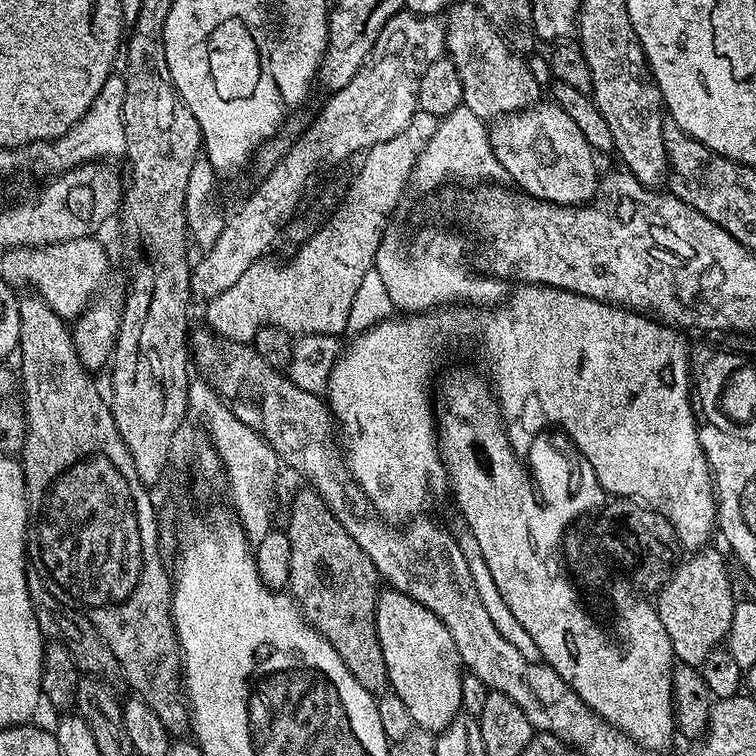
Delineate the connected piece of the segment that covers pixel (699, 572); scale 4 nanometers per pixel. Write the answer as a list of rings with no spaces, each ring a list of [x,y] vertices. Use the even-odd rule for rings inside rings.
[[[709,546],[689,555],[689,560],[681,559],[663,581],[660,597],[654,600],[662,626],[666,626],[666,634],[670,634],[672,655],[681,664],[703,664],[713,650],[727,641],[730,624],[734,622],[738,596],[732,593],[732,580],[728,577],[723,554],[714,548]]]

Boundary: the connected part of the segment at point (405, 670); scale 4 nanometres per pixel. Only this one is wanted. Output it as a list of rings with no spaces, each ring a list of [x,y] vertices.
[[[395,590],[381,591],[380,597],[377,598],[376,625],[382,646],[382,658],[386,658],[391,691],[396,692],[398,698],[402,698],[402,702],[406,705],[406,710],[410,710],[410,718],[415,727],[433,734],[444,732],[446,726],[450,726],[450,722],[454,722],[456,717],[461,715],[464,707],[462,698],[464,676],[458,646],[454,646],[454,638],[450,638],[450,630],[446,630],[446,626],[442,626],[442,618],[426,610],[422,602],[414,602],[414,598]]]

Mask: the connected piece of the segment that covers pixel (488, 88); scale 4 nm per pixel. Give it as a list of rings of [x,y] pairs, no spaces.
[[[453,3],[446,13],[446,27],[444,30],[444,46],[447,59],[452,60],[454,70],[458,70],[458,78],[462,80],[463,107],[470,109],[478,118],[491,122],[497,116],[508,116],[512,112],[521,112],[541,99],[540,84],[534,73],[528,69],[523,55],[513,52],[512,45],[507,44],[494,30],[494,26],[486,18],[486,14],[475,3]]]

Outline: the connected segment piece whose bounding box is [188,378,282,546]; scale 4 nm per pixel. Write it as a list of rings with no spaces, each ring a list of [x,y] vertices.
[[[196,378],[189,383],[188,407],[194,413],[194,416],[196,412],[197,418],[204,423],[204,428],[208,431],[207,443],[218,454],[218,458],[222,458],[222,466],[226,470],[228,478],[226,492],[227,495],[232,495],[233,506],[231,505],[231,507],[234,509],[234,515],[239,520],[249,544],[255,546],[258,542],[262,542],[262,538],[266,538],[268,532],[273,531],[272,503],[276,500],[276,475],[282,471],[282,465],[277,460],[270,445],[257,432],[250,430],[250,426],[246,426],[246,422],[242,422],[234,415],[231,408],[228,407],[227,403],[207,380]]]

